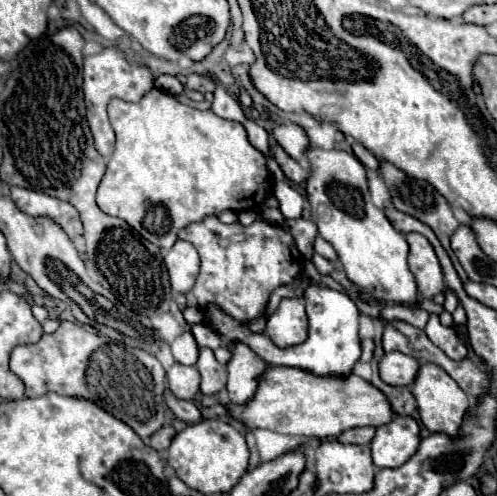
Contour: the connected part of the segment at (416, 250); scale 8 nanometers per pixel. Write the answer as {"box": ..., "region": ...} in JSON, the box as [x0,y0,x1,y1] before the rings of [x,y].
{"box":[405,232,445,296],"region":[[[409,232],[405,240],[409,242],[409,268],[415,274],[419,292],[423,296],[435,296],[443,292],[445,280],[441,274],[441,264],[429,240],[417,232]]]}

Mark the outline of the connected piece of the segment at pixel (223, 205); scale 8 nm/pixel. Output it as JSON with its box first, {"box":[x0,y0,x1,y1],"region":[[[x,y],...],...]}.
{"box":[97,88,271,250],"region":[[[151,88],[135,104],[113,98],[107,112],[117,142],[97,190],[97,206],[105,214],[129,222],[129,226],[149,238],[155,246],[169,250],[177,242],[177,232],[187,224],[201,222],[207,216],[217,216],[223,210],[241,212],[261,208],[267,200],[271,192],[271,172],[267,168],[267,160],[251,146],[247,132],[239,122],[219,118],[211,110],[195,110],[159,88]]]}

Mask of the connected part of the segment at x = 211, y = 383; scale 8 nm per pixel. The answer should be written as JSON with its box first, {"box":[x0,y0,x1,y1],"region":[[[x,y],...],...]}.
{"box":[197,348,227,396],"region":[[[201,348],[197,370],[201,374],[201,394],[213,396],[219,394],[225,388],[227,382],[227,370],[223,364],[219,364],[209,348]]]}

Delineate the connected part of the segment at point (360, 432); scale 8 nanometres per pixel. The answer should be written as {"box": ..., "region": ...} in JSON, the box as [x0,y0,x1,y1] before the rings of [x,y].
{"box":[337,428,375,444],"region":[[[351,428],[351,430],[345,430],[343,434],[337,436],[339,442],[343,444],[369,444],[373,440],[373,434],[375,434],[375,428]]]}

